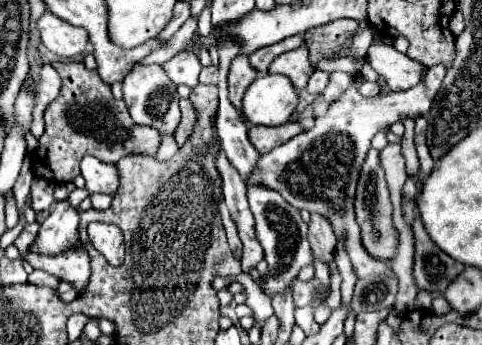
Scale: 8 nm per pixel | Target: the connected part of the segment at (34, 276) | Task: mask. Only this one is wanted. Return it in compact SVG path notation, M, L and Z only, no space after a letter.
M34 270L30 276L28 276L28 282L34 284L34 286L44 286L44 284L60 284L54 276L46 274L46 272L40 272L40 270Z

